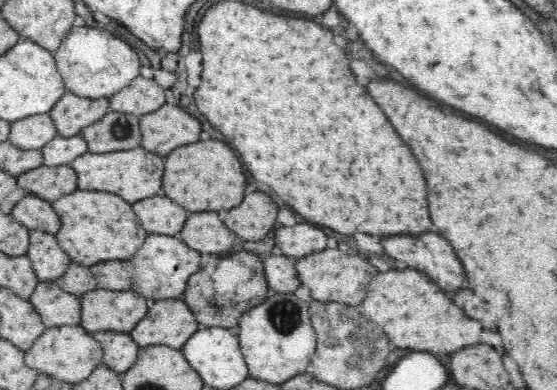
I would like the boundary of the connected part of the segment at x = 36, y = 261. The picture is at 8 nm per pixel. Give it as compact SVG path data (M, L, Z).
M30 230L25 255L29 257L30 268L37 274L37 278L45 282L63 276L73 263L55 236L45 231Z

